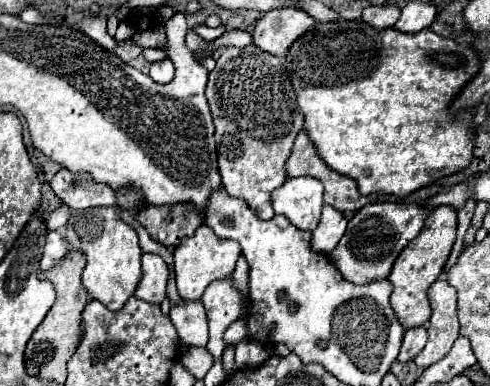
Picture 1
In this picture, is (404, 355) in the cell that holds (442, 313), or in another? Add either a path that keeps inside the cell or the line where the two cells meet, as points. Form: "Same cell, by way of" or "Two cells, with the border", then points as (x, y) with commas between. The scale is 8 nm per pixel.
Two cells, with the border (414, 360), (417, 357), (417, 354), (421, 352), (421, 350), (423, 350), (423, 348), (427, 345), (428, 330), (426, 325)

